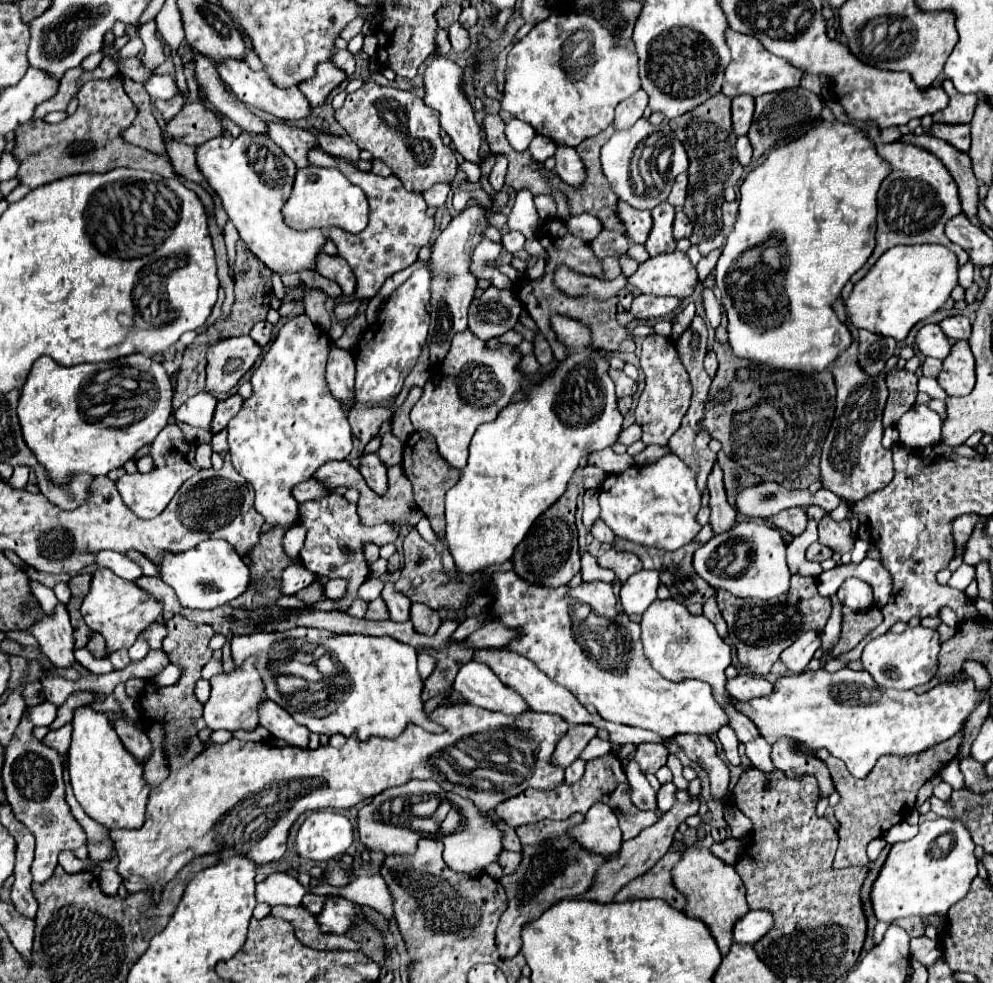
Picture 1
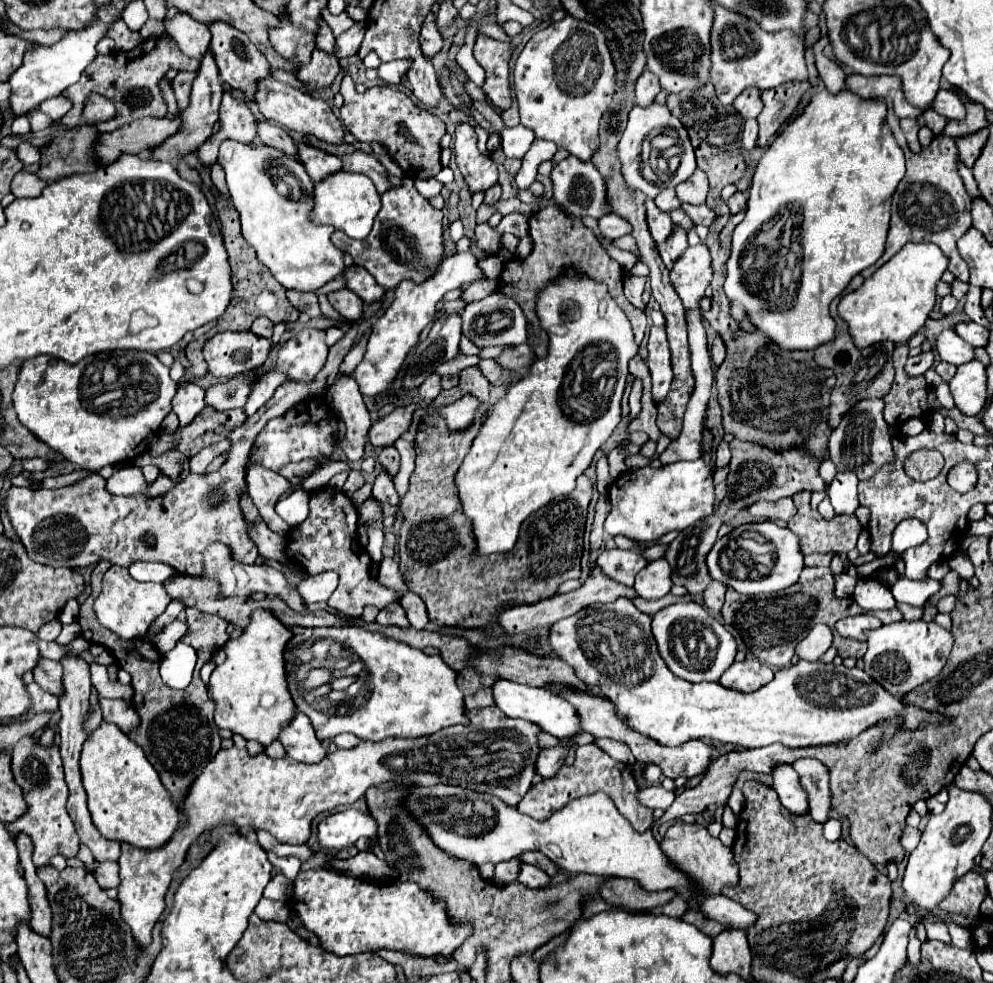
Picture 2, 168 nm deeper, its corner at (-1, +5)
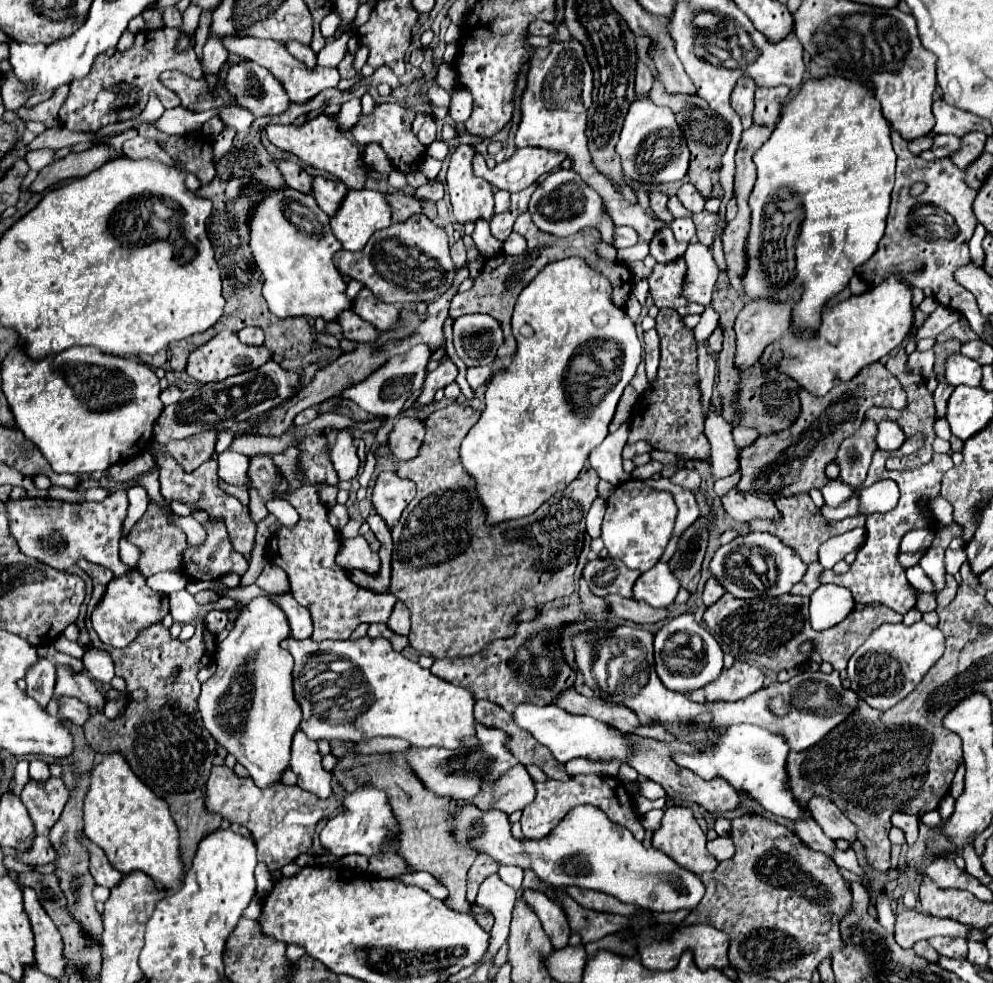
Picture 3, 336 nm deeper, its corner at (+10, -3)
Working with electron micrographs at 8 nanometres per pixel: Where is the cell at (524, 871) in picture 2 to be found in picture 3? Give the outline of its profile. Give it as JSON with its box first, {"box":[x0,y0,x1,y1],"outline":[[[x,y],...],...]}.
{"box":[524,890,570,948],"outline":[[[524,890],[524,898],[532,906],[532,910],[538,914],[538,918],[542,920],[542,926],[544,926],[552,946],[564,948],[570,938],[570,926],[566,922],[564,912],[560,910],[560,906],[536,890]]]}

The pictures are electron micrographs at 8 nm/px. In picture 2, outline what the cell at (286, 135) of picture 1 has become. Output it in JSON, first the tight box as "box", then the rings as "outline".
{"box":[297,144,341,182],"outline":[[[297,144],[297,156],[299,156],[301,164],[305,166],[307,174],[311,176],[311,180],[315,180],[315,182],[341,170],[341,158],[327,154],[325,150],[309,146],[309,144]]]}

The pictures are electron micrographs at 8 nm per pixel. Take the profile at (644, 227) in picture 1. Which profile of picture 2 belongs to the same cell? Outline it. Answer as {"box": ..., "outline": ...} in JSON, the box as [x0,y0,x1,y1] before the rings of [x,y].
{"box":[645,200,673,244],"outline":[[[645,200],[645,208],[647,208],[647,224],[649,224],[649,232],[653,236],[653,240],[659,244],[663,242],[673,228],[671,216],[667,212],[661,212],[653,200]]]}

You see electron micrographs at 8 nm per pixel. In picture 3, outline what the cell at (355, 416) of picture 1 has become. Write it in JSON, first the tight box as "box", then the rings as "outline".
{"box":[388,416,426,460],"outline":[[[402,416],[398,420],[398,424],[394,426],[394,430],[390,432],[390,442],[388,444],[392,446],[392,454],[398,460],[410,460],[410,458],[418,456],[424,432],[426,430],[424,430],[422,420]]]}

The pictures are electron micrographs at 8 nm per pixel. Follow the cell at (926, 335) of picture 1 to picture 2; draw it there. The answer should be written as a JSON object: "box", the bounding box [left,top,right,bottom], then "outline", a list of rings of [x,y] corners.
{"box":[935,330,973,364],"outline":[[[943,330],[937,338],[935,338],[935,352],[939,354],[941,360],[949,362],[949,364],[965,364],[969,360],[973,360],[973,346],[969,346],[963,338],[957,336],[955,330]]]}

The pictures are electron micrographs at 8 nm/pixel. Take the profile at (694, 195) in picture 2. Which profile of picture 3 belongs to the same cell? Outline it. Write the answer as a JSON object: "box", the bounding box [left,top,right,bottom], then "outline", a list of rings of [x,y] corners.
{"box":[678,184,706,214],"outline":[[[684,184],[684,186],[678,190],[678,198],[680,198],[680,202],[684,204],[684,208],[690,210],[692,214],[704,210],[706,198],[702,198],[702,194],[700,194],[692,184]]]}

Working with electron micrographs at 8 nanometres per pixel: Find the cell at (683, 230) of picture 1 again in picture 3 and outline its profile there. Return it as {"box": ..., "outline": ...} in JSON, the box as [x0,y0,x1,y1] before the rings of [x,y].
{"box":[692,212,726,246],"outline":[[[700,212],[700,214],[692,214],[692,220],[696,224],[696,236],[702,244],[706,246],[712,246],[714,242],[714,236],[720,232],[724,232],[726,228],[726,220],[720,220],[718,214],[712,214],[712,212]]]}

